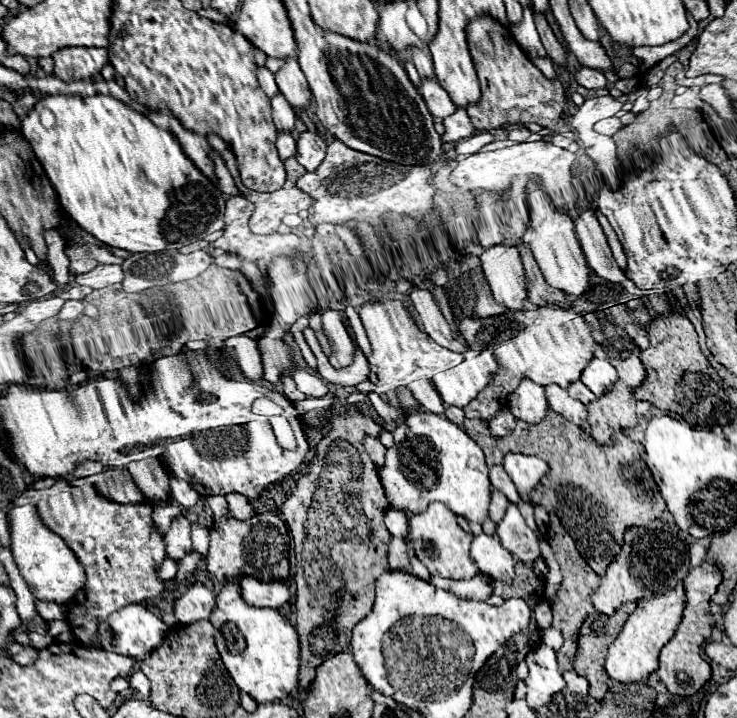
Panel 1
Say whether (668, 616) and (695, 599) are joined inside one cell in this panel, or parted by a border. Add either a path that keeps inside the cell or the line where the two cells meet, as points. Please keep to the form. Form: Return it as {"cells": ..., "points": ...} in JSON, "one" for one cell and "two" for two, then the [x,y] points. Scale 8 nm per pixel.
{"cells":"two","points":[[655,674],[659,669],[661,650],[674,636],[676,629],[678,629],[681,623],[685,607],[685,596],[682,593]]}

